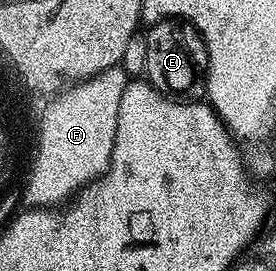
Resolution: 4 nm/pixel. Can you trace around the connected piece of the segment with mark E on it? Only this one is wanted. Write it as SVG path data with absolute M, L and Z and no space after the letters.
M165 18L153 23L145 31L147 44L147 62L144 73L145 81L155 86L162 94L169 94L179 100L194 100L206 89L206 65L208 52L200 32L190 22L181 18Z

